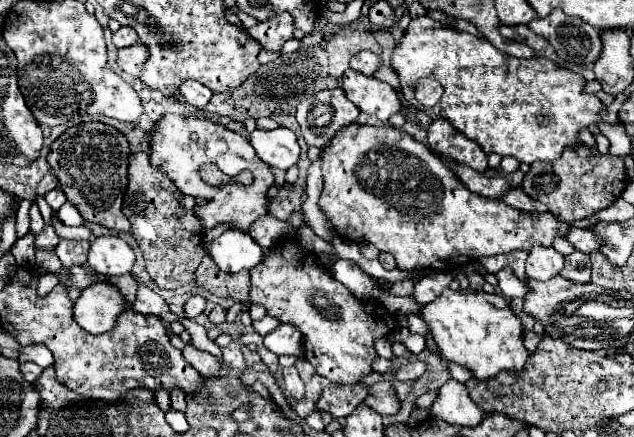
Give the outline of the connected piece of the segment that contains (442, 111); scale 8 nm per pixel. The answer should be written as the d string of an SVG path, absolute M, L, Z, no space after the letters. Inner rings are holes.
M417 16L409 22L403 38L391 54L391 66L399 76L401 94L413 108L431 118L447 118L457 132L477 142L485 154L497 152L501 156L513 156L523 164L557 160L563 148L579 142L577 134L581 128L597 126L601 122L599 110L605 108L595 94L581 92L585 86L583 76L539 56L531 60L509 58L503 52L497 52L487 40L479 40L477 36L457 28L441 28L441 24L433 24L429 16Z

